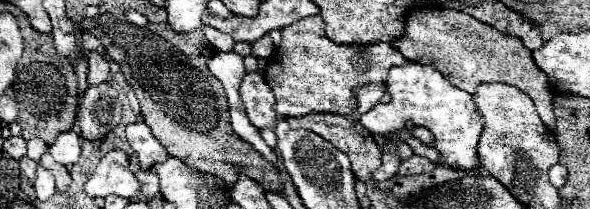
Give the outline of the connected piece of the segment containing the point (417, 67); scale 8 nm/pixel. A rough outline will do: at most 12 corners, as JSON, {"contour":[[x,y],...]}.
{"contour":[[393,66],[391,102],[361,116],[371,134],[411,120],[433,134],[439,164],[481,168],[483,118],[435,68]]}

